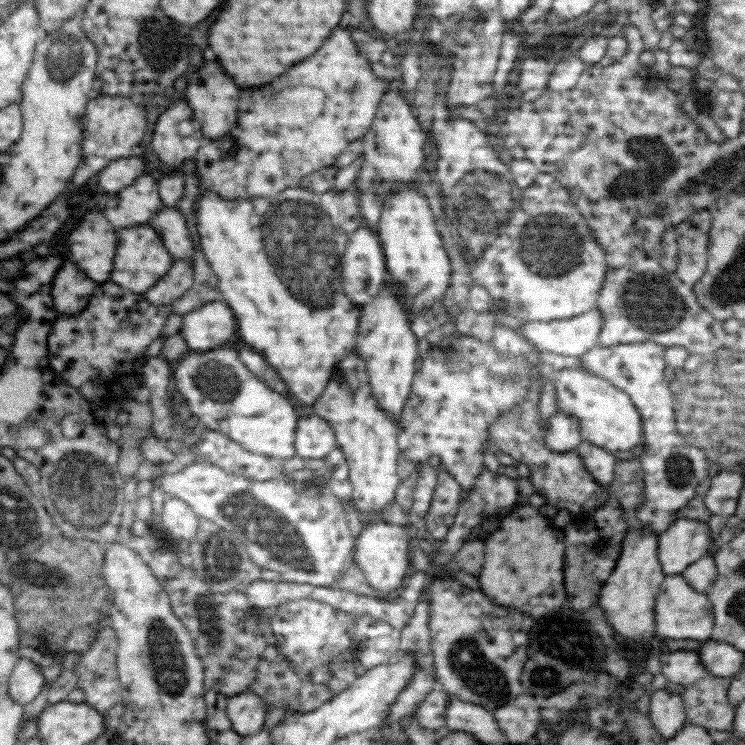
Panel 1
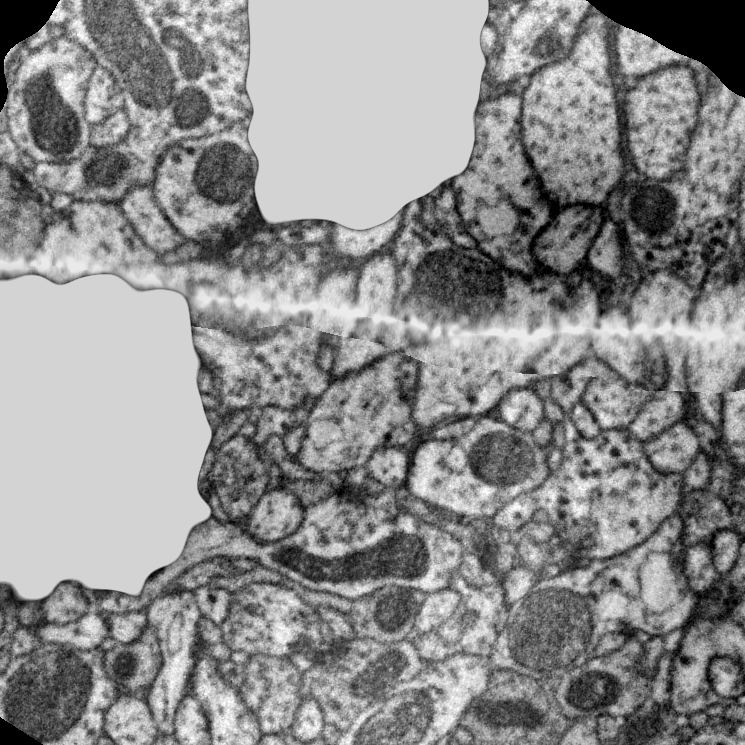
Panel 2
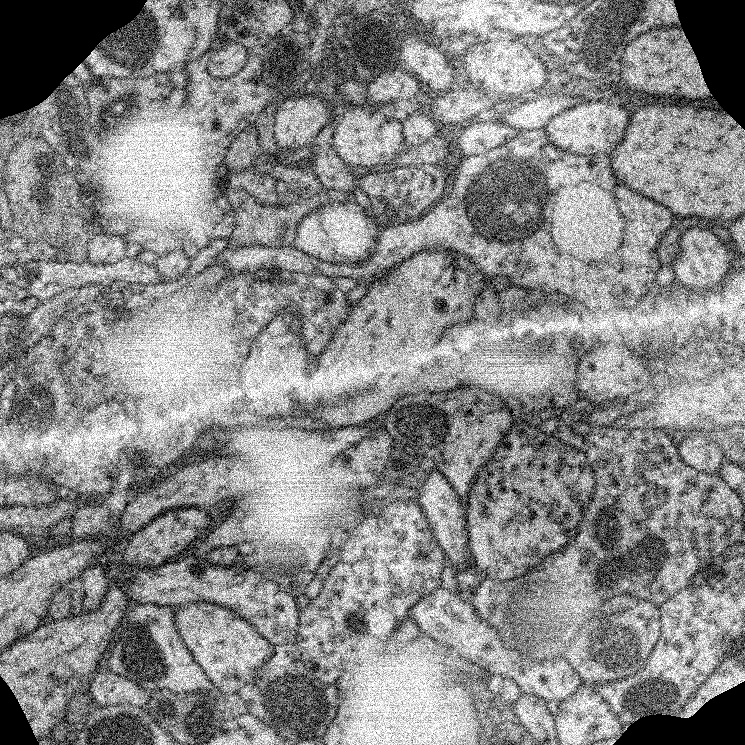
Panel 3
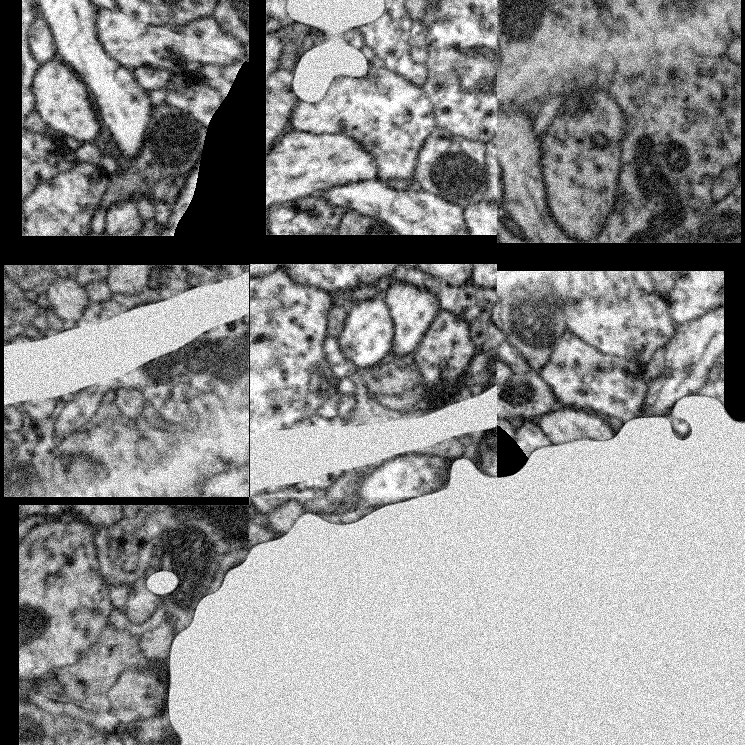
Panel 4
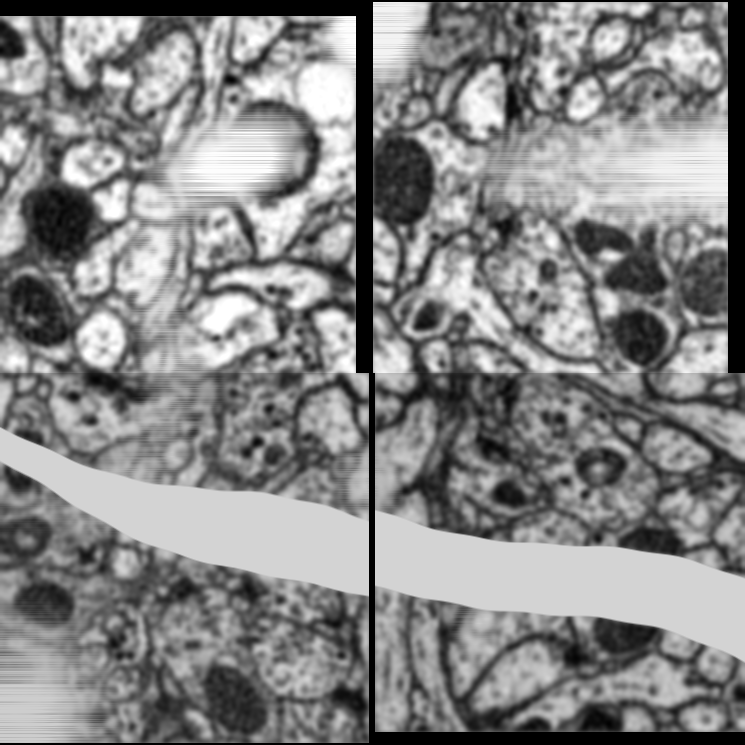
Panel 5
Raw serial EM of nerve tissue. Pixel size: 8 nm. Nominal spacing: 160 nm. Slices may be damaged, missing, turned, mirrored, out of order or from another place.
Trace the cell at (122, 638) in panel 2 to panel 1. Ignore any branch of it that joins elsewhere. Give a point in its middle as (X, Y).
(431, 714)

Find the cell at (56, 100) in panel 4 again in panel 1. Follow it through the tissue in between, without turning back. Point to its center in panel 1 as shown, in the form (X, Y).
(607, 418)

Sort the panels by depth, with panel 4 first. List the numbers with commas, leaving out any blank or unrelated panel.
4, 5, 3, 1, 2

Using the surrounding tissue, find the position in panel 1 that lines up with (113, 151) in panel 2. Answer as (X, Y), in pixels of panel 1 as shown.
(656, 283)

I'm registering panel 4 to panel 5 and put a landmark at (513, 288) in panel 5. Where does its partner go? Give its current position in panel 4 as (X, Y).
(557, 139)

